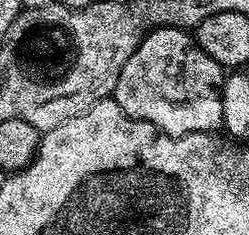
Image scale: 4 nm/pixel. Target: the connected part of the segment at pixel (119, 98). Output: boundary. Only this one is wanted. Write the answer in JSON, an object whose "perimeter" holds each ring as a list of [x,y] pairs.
{"perimeter":[[[154,28],[143,37],[141,45],[131,54],[131,58],[127,58],[112,99],[131,118],[147,122],[168,136],[217,132],[223,125],[222,79],[221,64],[198,48],[196,39],[186,29]]]}

